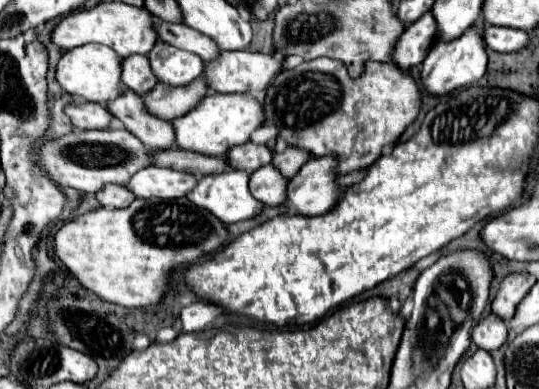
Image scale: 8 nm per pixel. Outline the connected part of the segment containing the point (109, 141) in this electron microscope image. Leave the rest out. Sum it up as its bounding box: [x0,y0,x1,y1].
[37,130,153,192]

